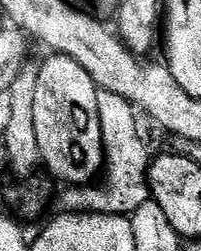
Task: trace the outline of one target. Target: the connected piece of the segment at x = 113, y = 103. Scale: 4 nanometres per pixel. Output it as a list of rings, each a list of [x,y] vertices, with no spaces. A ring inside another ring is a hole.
[[[103,90],[98,91],[98,122],[102,122],[106,175],[103,177],[104,185],[101,188],[93,187],[88,200],[92,203],[91,207],[102,216],[131,217],[143,203],[150,200],[148,191],[150,155],[148,156],[148,148],[140,137],[136,116],[138,117],[137,109],[126,98]]]

